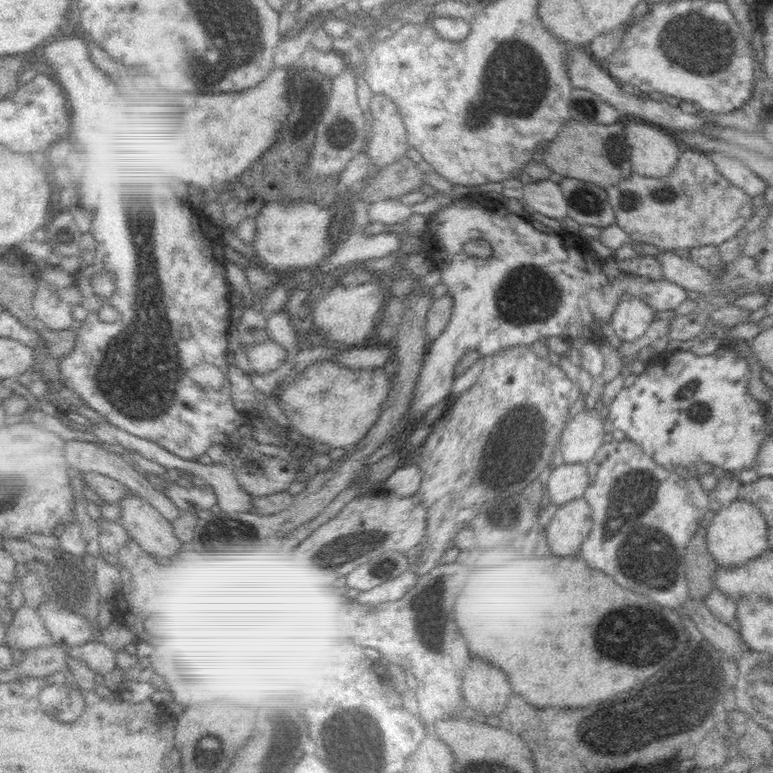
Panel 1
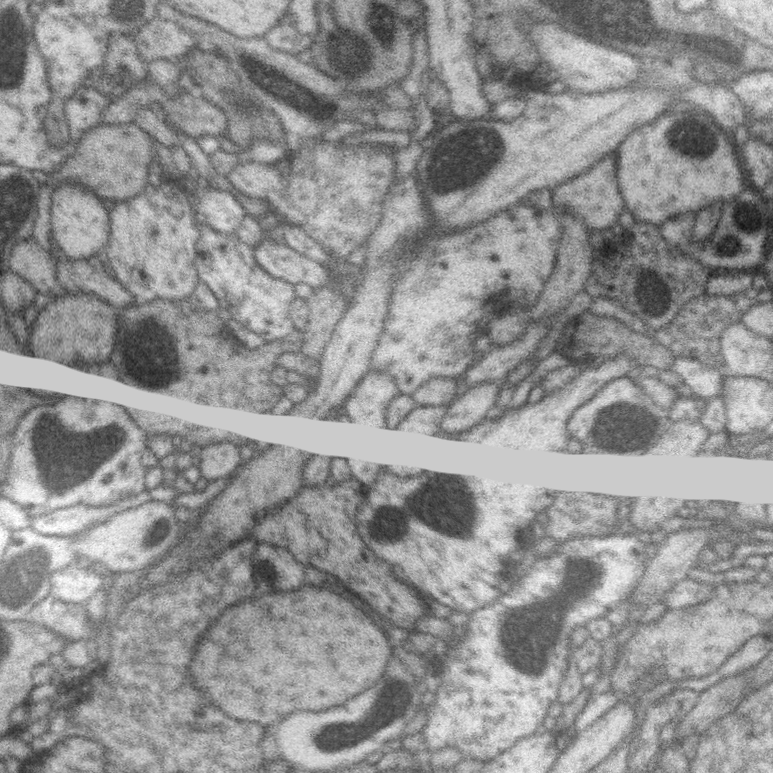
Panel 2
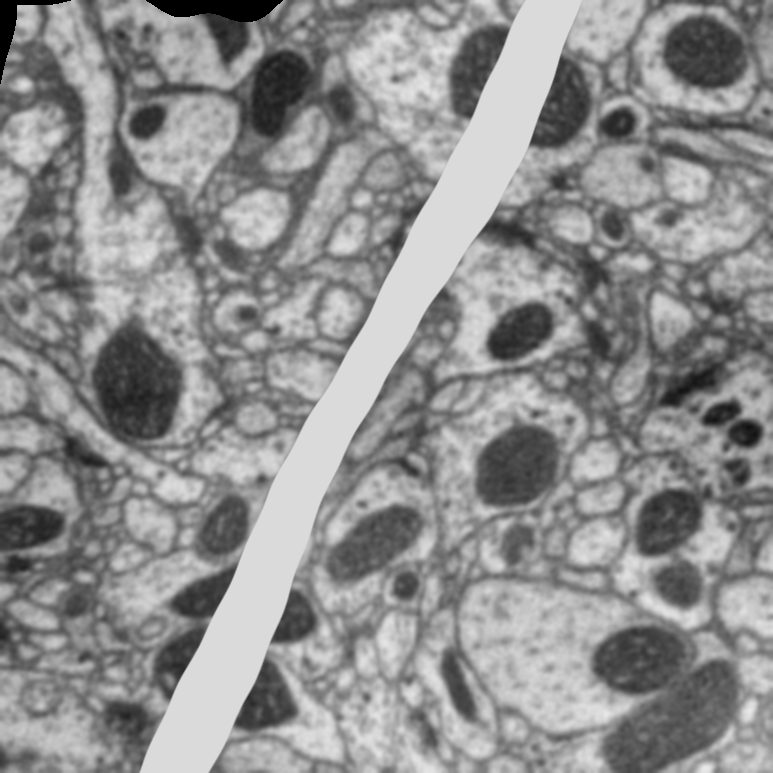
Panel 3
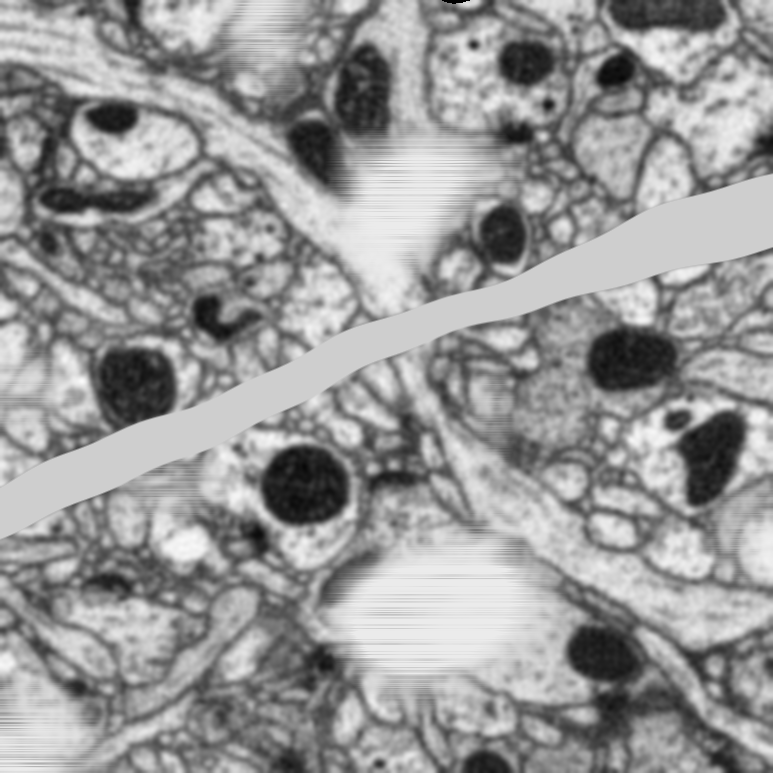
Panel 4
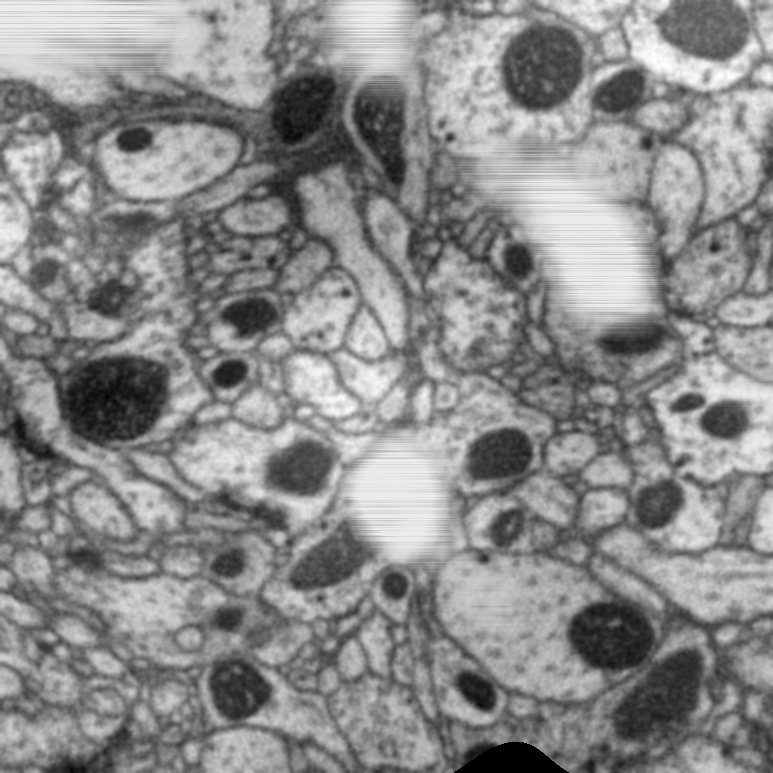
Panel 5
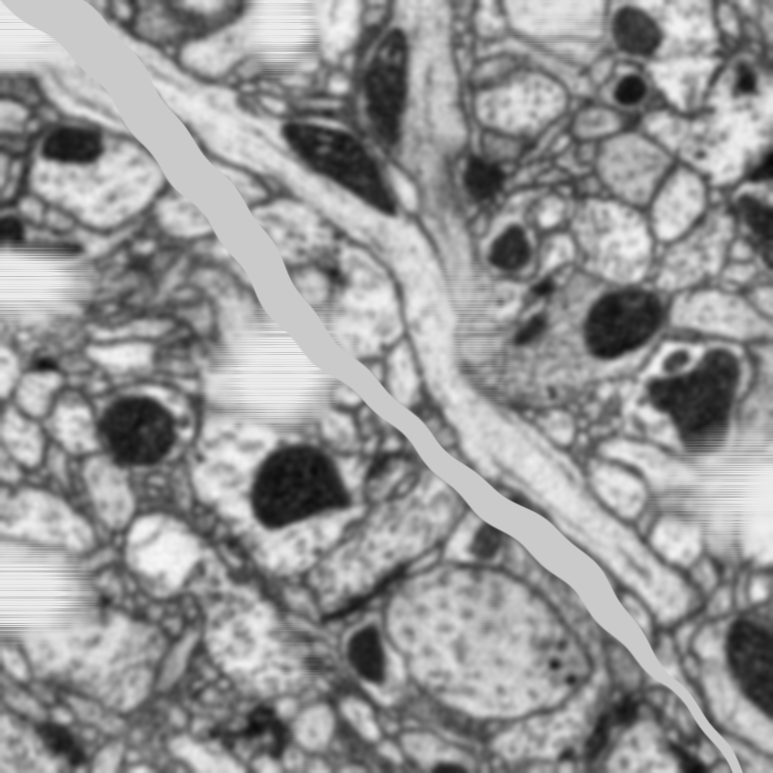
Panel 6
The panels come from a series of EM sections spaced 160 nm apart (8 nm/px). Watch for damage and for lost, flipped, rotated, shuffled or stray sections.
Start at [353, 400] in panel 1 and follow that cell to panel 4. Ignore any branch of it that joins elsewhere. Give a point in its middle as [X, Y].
[348, 435]

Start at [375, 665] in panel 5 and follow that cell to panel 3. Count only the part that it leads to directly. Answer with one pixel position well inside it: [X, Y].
[397, 635]

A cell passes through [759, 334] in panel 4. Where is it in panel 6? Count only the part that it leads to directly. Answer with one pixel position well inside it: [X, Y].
[768, 300]

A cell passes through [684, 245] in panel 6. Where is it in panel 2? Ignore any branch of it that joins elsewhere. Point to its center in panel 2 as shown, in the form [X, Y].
[91, 278]

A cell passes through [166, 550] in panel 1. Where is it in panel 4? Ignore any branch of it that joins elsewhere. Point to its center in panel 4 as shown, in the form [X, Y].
[128, 520]

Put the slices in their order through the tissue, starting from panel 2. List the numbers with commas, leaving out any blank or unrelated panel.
2, 6, 4, 5, 3, 1

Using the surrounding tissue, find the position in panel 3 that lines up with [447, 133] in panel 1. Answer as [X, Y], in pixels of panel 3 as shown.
[421, 125]

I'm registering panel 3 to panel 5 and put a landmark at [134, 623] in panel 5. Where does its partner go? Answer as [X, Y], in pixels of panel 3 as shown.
[111, 615]

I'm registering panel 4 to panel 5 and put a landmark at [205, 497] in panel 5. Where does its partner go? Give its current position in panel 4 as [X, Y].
[226, 515]

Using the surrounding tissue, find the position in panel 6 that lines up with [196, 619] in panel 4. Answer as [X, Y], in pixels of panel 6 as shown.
[173, 621]

